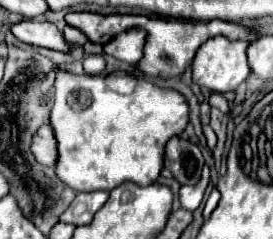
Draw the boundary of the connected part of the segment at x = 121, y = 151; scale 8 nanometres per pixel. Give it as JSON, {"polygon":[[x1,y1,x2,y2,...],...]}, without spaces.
{"polygon":[[59,70,55,82,55,104,51,112,51,124,55,128,59,160,55,166,57,176,77,192,113,190,119,184,133,180,137,184,153,184,163,168,165,144,173,136,181,136,189,124,189,104,183,94,171,88,161,88,149,82,141,82,131,96,115,94,107,88,103,76,75,76]]}

